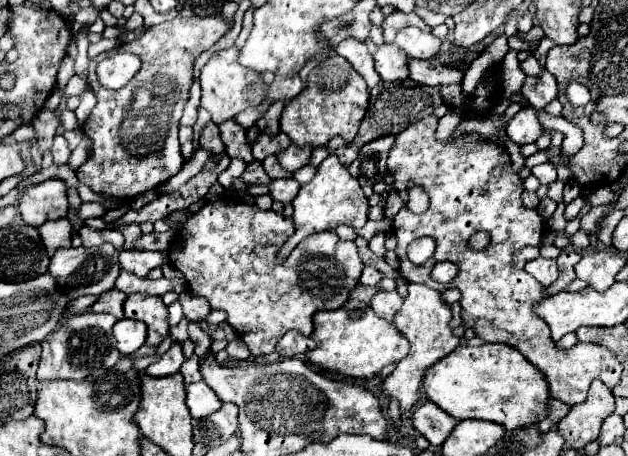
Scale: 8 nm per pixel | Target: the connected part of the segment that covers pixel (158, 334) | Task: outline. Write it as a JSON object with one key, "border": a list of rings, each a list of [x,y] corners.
{"border":[[[130,294],[124,302],[124,318],[142,320],[148,326],[146,344],[158,346],[164,336],[168,336],[168,308],[160,296],[150,294]]]}

